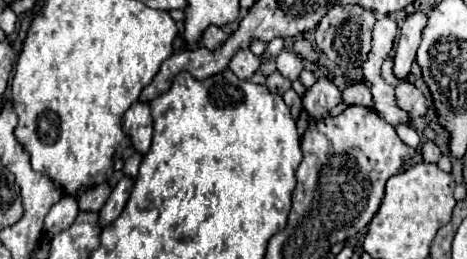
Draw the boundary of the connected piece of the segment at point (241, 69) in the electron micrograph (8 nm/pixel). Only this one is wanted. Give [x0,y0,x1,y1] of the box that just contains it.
[230,47,260,79]

